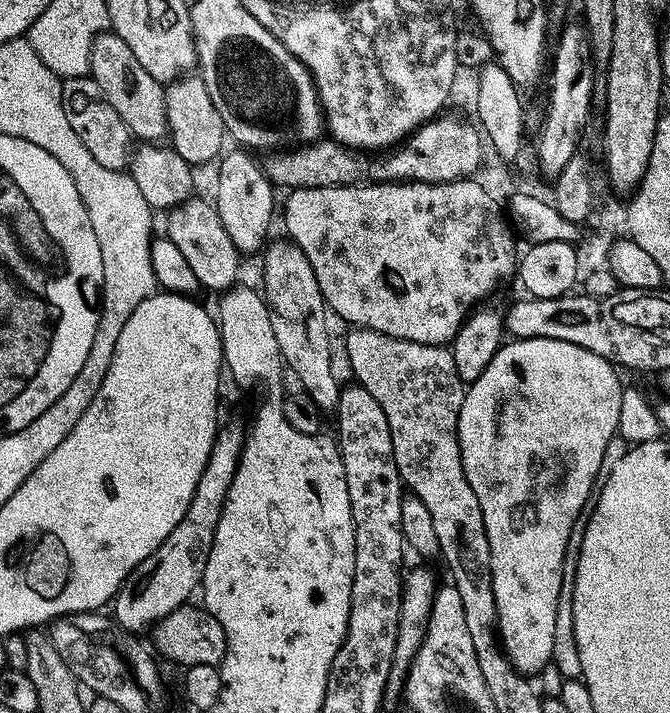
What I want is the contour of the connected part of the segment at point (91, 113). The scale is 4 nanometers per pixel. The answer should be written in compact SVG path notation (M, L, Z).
M93 79L65 80L63 85L66 118L70 126L74 126L74 134L82 138L82 146L86 146L86 150L94 154L95 160L101 166L106 166L106 170L124 172L129 167L130 153L134 148L134 137L126 122L103 97L102 90Z

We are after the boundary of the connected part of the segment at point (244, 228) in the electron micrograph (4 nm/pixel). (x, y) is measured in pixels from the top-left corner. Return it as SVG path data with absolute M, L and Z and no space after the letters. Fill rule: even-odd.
M236 150L240 152L229 151L227 155L219 161L220 177L216 180L216 197L214 203L216 213L222 218L222 226L226 226L226 234L230 234L230 242L234 242L237 251L241 257L248 258L257 252L257 254L265 251L266 245L269 243L268 227L272 224L272 215L277 215L278 204L276 208L277 189L274 187L271 180L268 178L267 171L263 167L256 165L256 160L251 151Z

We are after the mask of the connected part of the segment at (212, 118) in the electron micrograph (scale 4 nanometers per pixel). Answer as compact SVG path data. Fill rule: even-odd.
M189 74L182 80L175 80L173 84L167 85L165 100L171 147L193 166L208 164L211 160L219 161L225 151L226 133L222 114L218 114L214 106L214 98L210 98L210 90L206 90L206 82L203 78Z

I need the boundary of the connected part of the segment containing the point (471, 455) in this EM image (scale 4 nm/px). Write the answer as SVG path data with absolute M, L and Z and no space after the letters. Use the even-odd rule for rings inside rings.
M517 340L515 342L505 343L504 347L494 358L494 362L490 362L489 368L486 369L486 374L482 374L482 378L478 378L478 382L474 382L464 393L464 405L462 406L462 414L458 422L458 438L460 439L460 449L462 450L462 466L466 478L470 482L470 486L474 490L474 494L478 494L478 502L482 506L482 514L486 518L486 534L490 538L490 554L492 555L492 573L494 574L494 598L498 602L498 635L500 643L505 652L508 653L508 660L516 667L517 672L525 678L535 677L535 672L540 672L544 667L551 665L552 655L554 654L554 630L557 629L560 618L560 605L563 598L563 590L566 587L565 564L567 562L567 547L570 546L571 534L574 530L576 519L582 514L583 507L586 506L587 500L594 496L598 485L596 483L596 475L602 467L602 457L606 455L606 446L610 446L612 439L620 431L620 419L622 418L622 398L626 391L625 385L620 385L619 371L614 365L604 357L598 354L591 353L590 350L583 349L582 346L570 345L568 342L552 341L552 340Z

